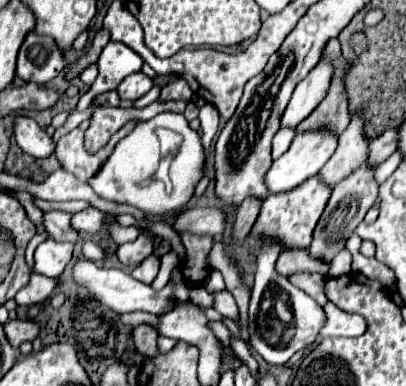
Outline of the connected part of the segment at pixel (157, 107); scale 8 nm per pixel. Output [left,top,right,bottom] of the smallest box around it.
[85,102,187,152]

